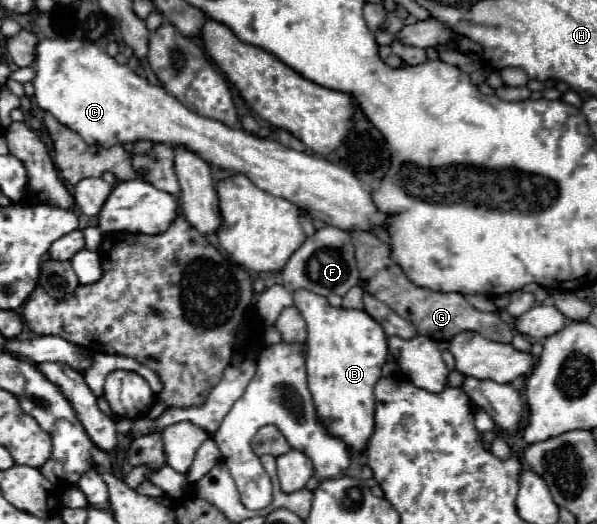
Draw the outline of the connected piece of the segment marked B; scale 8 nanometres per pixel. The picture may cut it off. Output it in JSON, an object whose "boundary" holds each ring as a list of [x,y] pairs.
{"boundary":[[[305,289],[293,297],[307,323],[307,381],[315,411],[329,435],[339,437],[353,453],[363,453],[375,427],[373,387],[387,361],[387,335],[365,311],[331,307],[325,297]]]}

